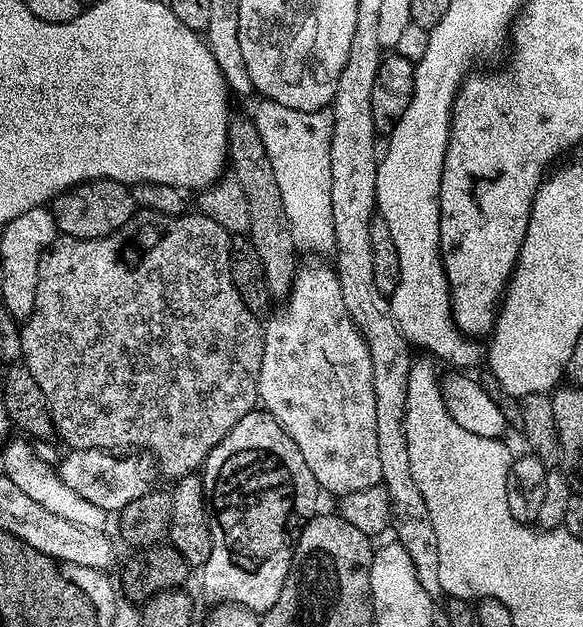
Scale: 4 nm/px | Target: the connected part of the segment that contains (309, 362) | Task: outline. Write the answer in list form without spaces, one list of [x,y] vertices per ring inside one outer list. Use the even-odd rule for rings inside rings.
[[[311,263],[308,267],[300,266],[295,273],[291,286],[291,294],[282,304],[283,312],[272,314],[266,320],[263,329],[263,356],[261,357],[261,373],[259,374],[259,403],[289,433],[289,437],[301,449],[301,457],[305,457],[305,465],[309,465],[309,473],[318,481],[320,488],[334,497],[361,493],[370,487],[380,486],[381,460],[377,454],[377,405],[373,397],[373,365],[369,361],[369,349],[357,329],[357,325],[349,317],[349,309],[345,309],[345,297],[341,297],[341,285],[335,275],[334,266],[323,263]]]

